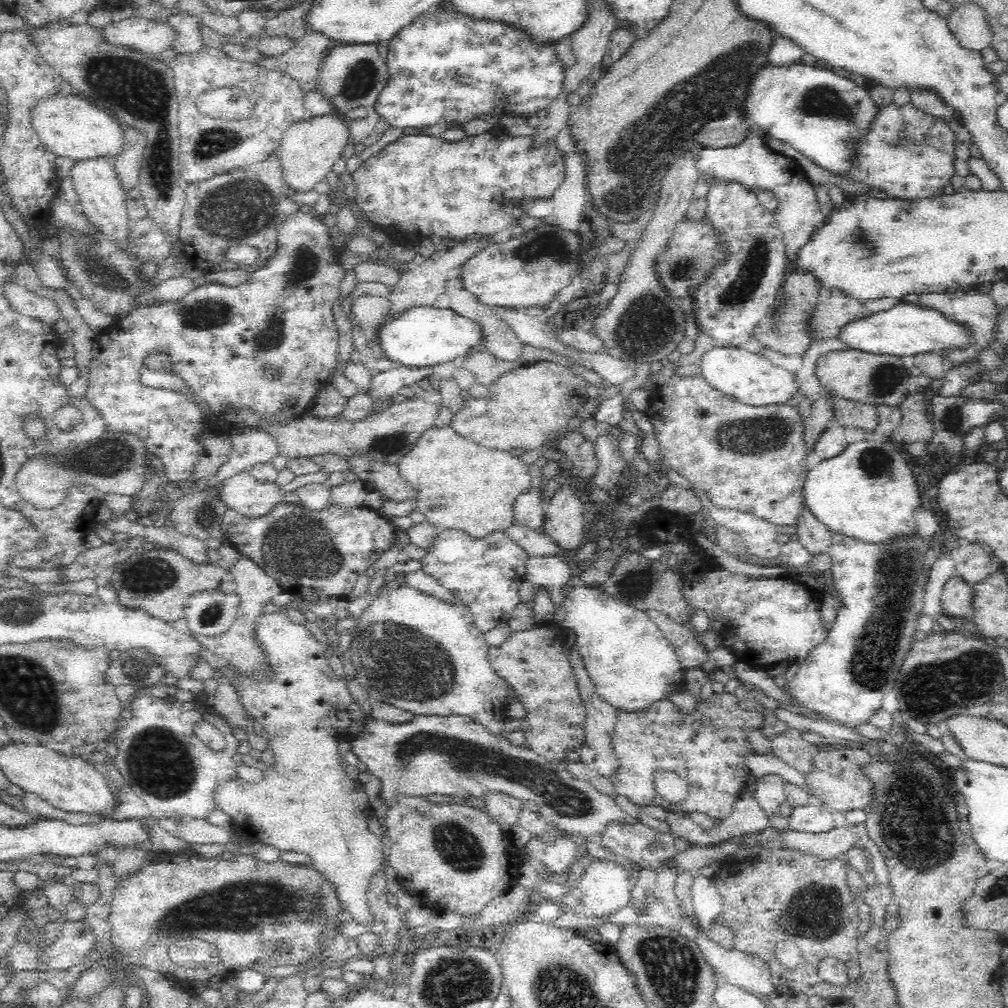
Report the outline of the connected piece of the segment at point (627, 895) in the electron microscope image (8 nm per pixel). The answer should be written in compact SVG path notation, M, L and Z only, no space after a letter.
M595 859L582 874L582 902L594 916L606 916L622 910L632 901L629 871L616 861Z

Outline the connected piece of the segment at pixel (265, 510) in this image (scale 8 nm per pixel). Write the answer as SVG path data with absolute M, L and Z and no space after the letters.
M239 472L222 484L221 498L239 516L257 518L269 514L284 500L284 492L277 484L258 482L251 472Z

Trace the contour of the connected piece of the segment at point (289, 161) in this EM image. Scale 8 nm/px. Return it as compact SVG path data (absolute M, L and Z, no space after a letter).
M337 113L306 118L289 126L282 135L277 152L281 178L286 186L296 192L308 192L312 186L326 178L332 166L343 154L351 140L350 131L344 119Z

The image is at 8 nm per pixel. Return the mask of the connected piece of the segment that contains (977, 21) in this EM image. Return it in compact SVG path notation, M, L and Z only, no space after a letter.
M965 4L958 9L953 8L953 14L947 19L947 26L958 46L964 50L980 52L991 43L990 25L980 8Z

